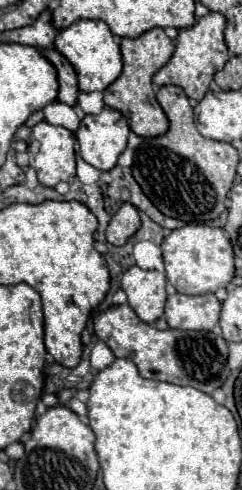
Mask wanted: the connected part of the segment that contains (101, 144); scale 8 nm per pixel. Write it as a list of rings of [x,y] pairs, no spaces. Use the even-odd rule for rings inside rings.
[[[104,107],[98,115],[86,115],[76,131],[80,157],[100,171],[110,171],[116,165],[118,155],[126,149],[130,127],[128,119],[112,109]]]

